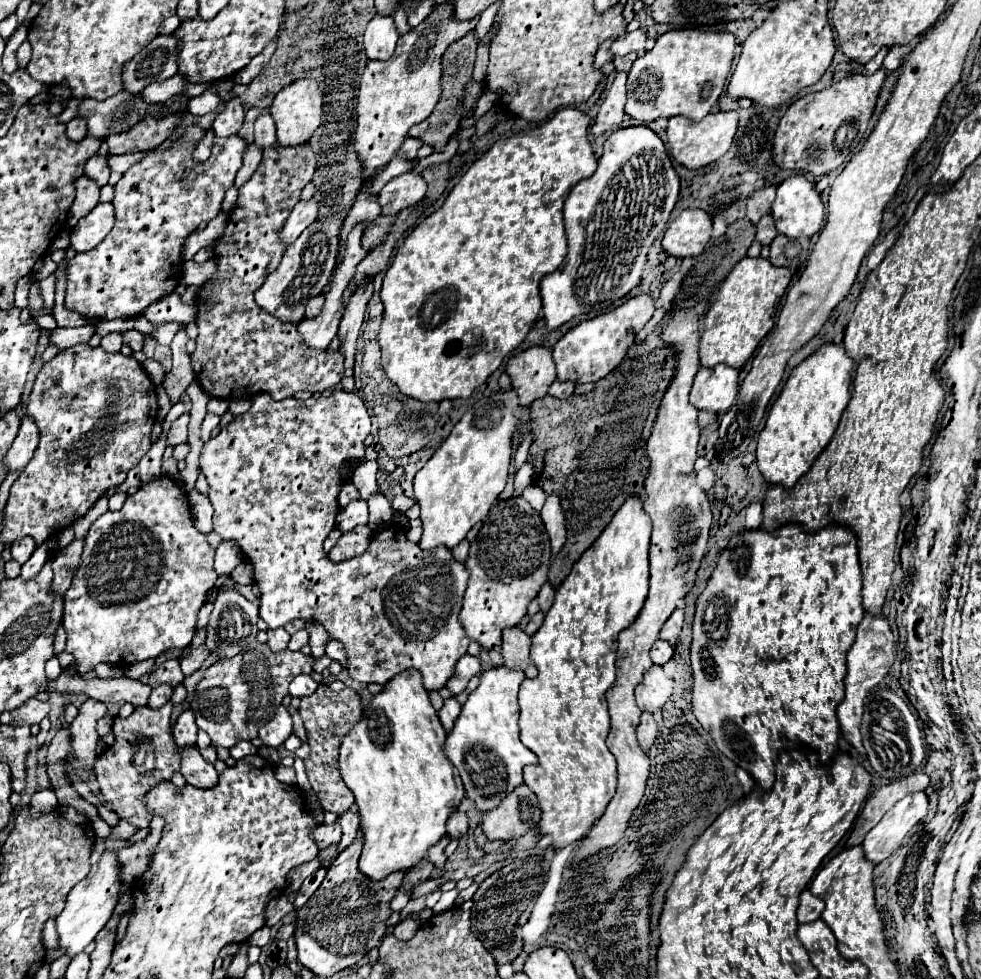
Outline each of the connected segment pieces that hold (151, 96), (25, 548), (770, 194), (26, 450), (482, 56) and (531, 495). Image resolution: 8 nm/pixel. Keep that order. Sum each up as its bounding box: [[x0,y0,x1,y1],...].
[[139,74,189,104],[11,536,35,564],[747,186,775,224],[5,416,39,472],[473,32,493,82],[521,484,545,512]]

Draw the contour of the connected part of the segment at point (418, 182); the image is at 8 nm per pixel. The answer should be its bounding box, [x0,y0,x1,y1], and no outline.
[379,172,427,214]

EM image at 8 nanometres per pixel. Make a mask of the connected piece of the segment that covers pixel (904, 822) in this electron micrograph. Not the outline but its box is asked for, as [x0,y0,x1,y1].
[863,792,929,864]

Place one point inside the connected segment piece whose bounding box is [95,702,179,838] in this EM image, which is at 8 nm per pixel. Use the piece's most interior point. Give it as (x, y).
(144, 752)

